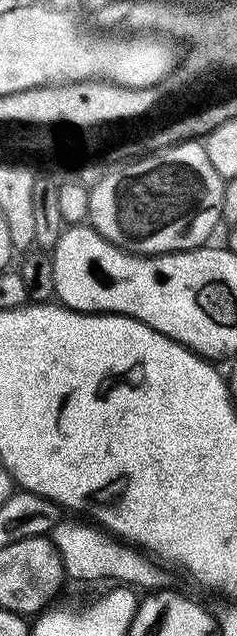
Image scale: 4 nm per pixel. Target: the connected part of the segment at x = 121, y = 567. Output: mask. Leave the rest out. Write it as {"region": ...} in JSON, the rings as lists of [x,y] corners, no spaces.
{"region":[[[63,518],[59,520],[58,525],[53,530],[52,541],[56,550],[60,554],[63,562],[63,570],[65,575],[72,581],[74,580],[114,580],[110,582],[117,582],[122,586],[133,586],[135,589],[150,590],[155,587],[154,584],[154,564],[155,561],[151,559],[147,553],[139,550],[137,547],[131,546],[116,536],[110,535],[109,532],[98,527],[93,522],[83,522],[78,518]]]}

